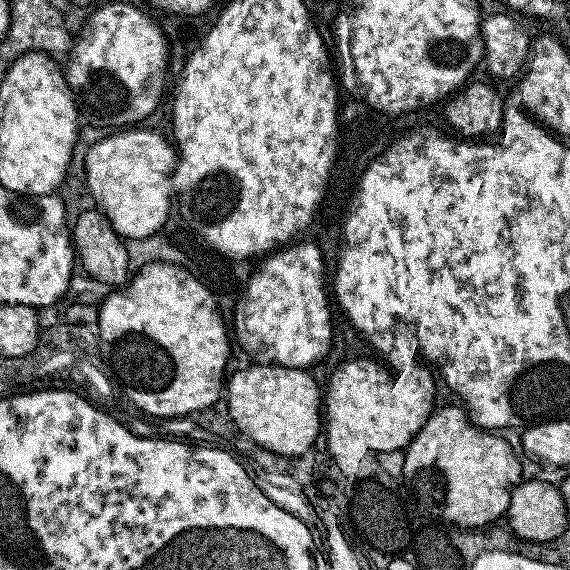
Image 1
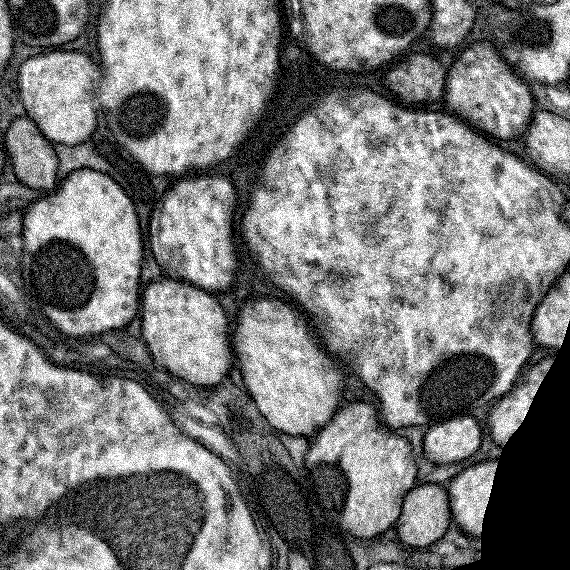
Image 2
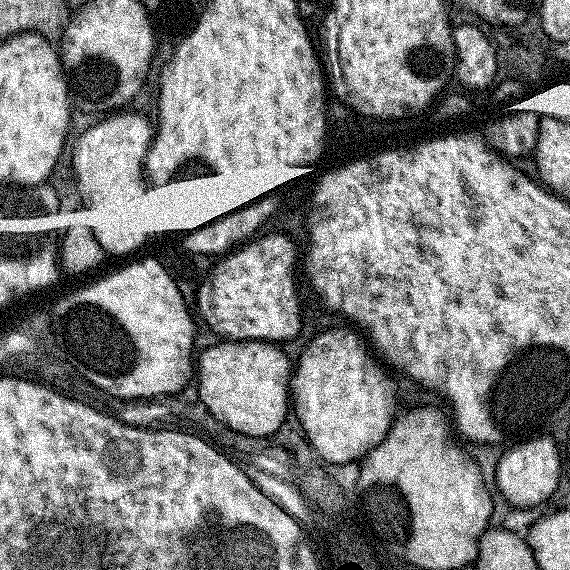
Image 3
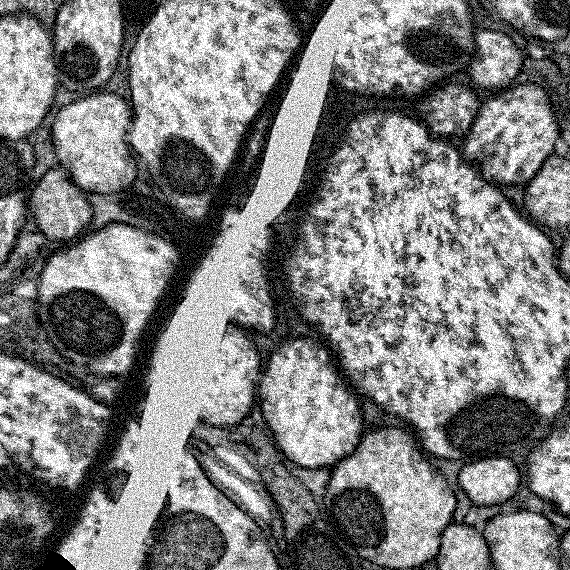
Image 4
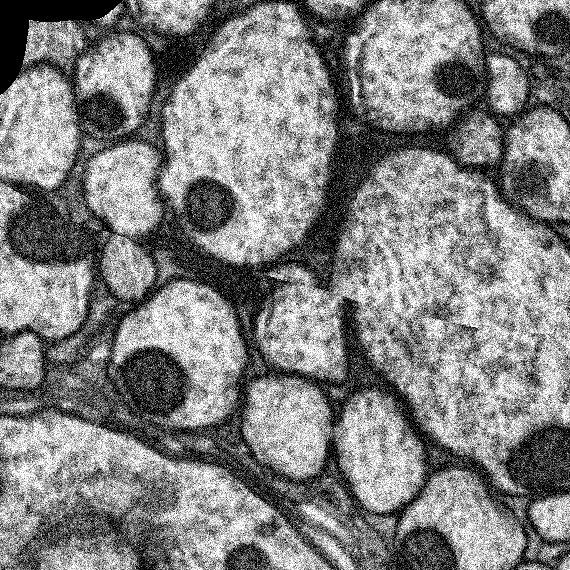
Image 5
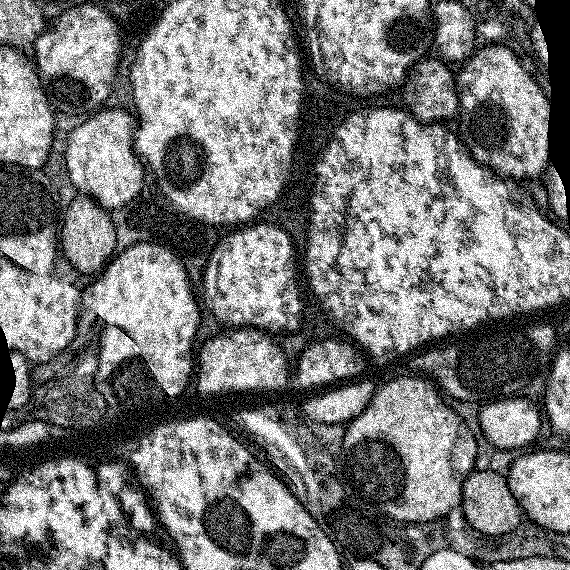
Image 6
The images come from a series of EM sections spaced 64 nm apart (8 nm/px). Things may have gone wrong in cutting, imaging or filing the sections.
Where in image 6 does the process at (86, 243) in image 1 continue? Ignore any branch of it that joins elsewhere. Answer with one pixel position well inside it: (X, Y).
(88, 237)

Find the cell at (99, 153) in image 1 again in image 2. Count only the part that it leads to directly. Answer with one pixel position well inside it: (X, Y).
(59, 89)

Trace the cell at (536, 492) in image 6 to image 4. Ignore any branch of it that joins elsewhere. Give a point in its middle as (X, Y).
(524, 547)

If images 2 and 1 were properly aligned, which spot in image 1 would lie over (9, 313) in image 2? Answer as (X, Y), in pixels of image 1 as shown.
(93, 393)

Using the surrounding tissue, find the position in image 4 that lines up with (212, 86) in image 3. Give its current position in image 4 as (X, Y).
(171, 68)

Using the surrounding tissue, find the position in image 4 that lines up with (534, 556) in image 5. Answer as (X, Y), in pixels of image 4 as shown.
(461, 518)

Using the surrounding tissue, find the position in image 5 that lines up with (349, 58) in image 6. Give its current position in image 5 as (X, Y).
(392, 96)

